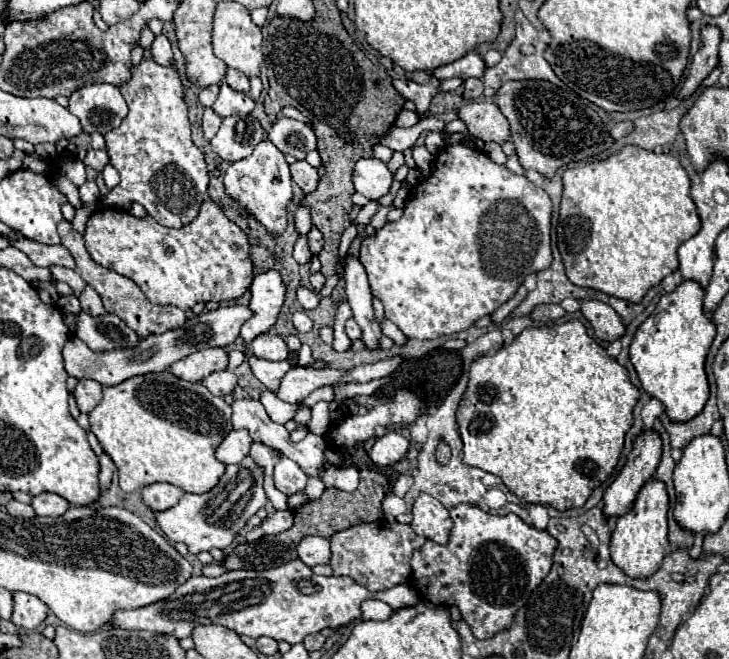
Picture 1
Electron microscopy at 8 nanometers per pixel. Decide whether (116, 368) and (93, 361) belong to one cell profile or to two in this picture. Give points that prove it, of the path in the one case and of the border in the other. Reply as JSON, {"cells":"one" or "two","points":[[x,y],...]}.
{"cells":"one","points":[[105,359]]}

